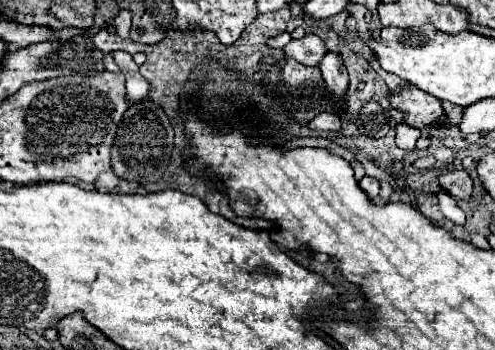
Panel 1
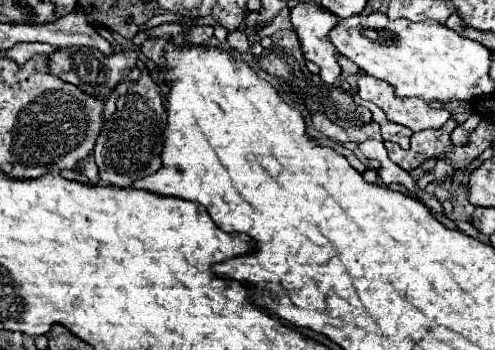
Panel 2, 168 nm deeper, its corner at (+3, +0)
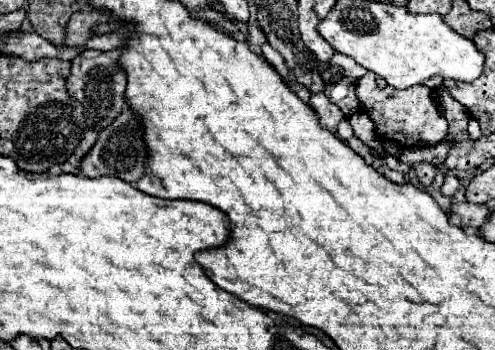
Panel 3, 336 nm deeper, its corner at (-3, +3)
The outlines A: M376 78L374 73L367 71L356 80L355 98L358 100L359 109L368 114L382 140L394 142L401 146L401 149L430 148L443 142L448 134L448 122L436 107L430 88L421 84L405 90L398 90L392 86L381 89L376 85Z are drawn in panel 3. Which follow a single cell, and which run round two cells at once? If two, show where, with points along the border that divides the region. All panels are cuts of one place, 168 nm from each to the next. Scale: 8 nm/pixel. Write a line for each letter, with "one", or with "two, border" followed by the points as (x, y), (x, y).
A: one

